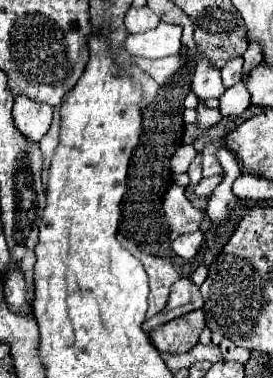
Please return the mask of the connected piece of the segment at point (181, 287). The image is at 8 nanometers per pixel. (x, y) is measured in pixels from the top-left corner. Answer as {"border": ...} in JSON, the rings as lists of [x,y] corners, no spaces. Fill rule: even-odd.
{"border":[[[179,278],[173,286],[171,286],[171,296],[167,306],[153,318],[143,322],[143,330],[149,334],[153,328],[171,322],[191,310],[197,310],[203,306],[203,296],[199,292],[199,286],[193,284],[189,278]]]}

